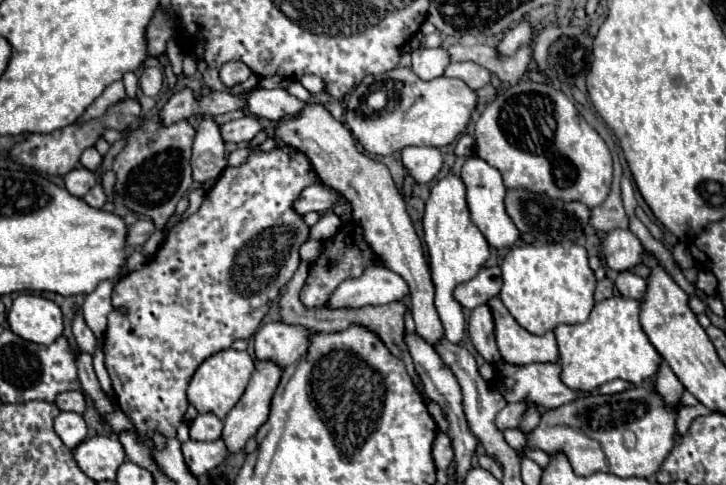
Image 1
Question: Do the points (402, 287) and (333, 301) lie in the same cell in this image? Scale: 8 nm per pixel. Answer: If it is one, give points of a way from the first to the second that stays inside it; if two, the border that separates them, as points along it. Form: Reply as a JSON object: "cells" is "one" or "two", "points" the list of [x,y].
{"cells":"one","points":[[349,291]]}

